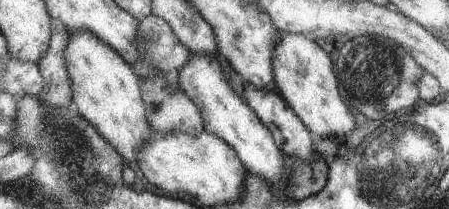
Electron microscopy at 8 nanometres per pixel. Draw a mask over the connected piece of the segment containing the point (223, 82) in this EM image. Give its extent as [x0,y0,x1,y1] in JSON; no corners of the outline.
[178,52,283,186]

